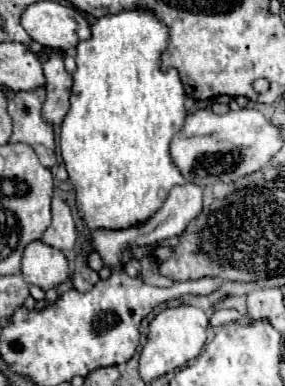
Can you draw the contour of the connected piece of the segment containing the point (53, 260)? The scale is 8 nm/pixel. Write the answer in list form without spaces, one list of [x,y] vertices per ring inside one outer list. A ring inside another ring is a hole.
[[[37,240],[31,242],[23,252],[21,274],[27,284],[39,286],[41,290],[49,290],[69,280],[69,264],[61,250]]]

